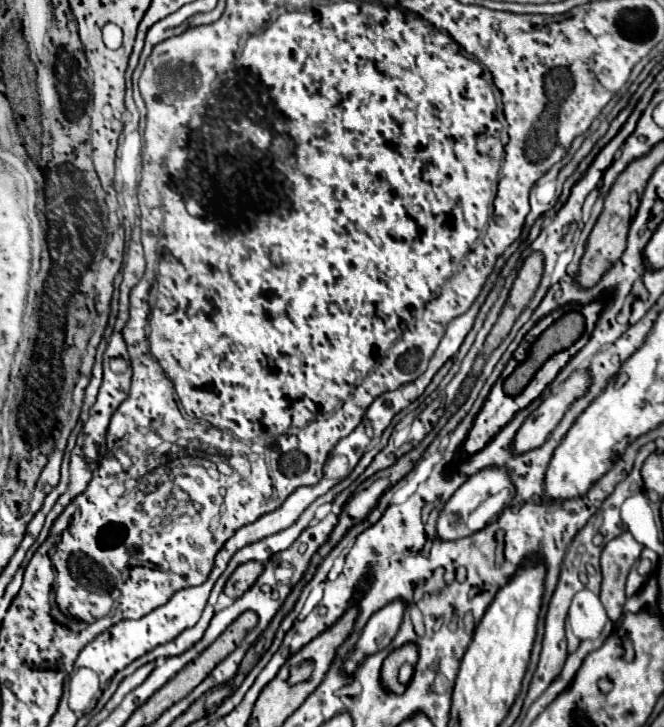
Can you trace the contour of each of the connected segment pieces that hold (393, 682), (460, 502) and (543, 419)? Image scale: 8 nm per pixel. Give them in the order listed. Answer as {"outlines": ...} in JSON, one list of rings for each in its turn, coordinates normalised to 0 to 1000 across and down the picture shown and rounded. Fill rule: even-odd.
{"outlines":[[[[610,886],[598,894],[592,894],[580,911],[577,911],[577,919],[574,919],[574,941],[580,949],[592,952],[592,955],[607,955],[613,944],[601,941],[598,938],[598,927],[601,927],[601,919],[607,913],[619,913],[625,916],[628,911],[628,889],[625,886]]],[[[730,644],[709,655],[667,696],[658,715],[658,740],[667,746],[706,737],[703,710],[736,682],[770,674],[770,660],[758,644]]],[[[863,514],[851,531],[818,550],[818,556],[797,569],[797,575],[788,580],[788,586],[779,591],[776,605],[770,611],[773,624],[791,624],[797,619],[806,619],[818,613],[824,600],[836,591],[842,578],[848,575],[851,564],[860,558],[860,553],[881,542],[887,531],[887,514]]]]}

